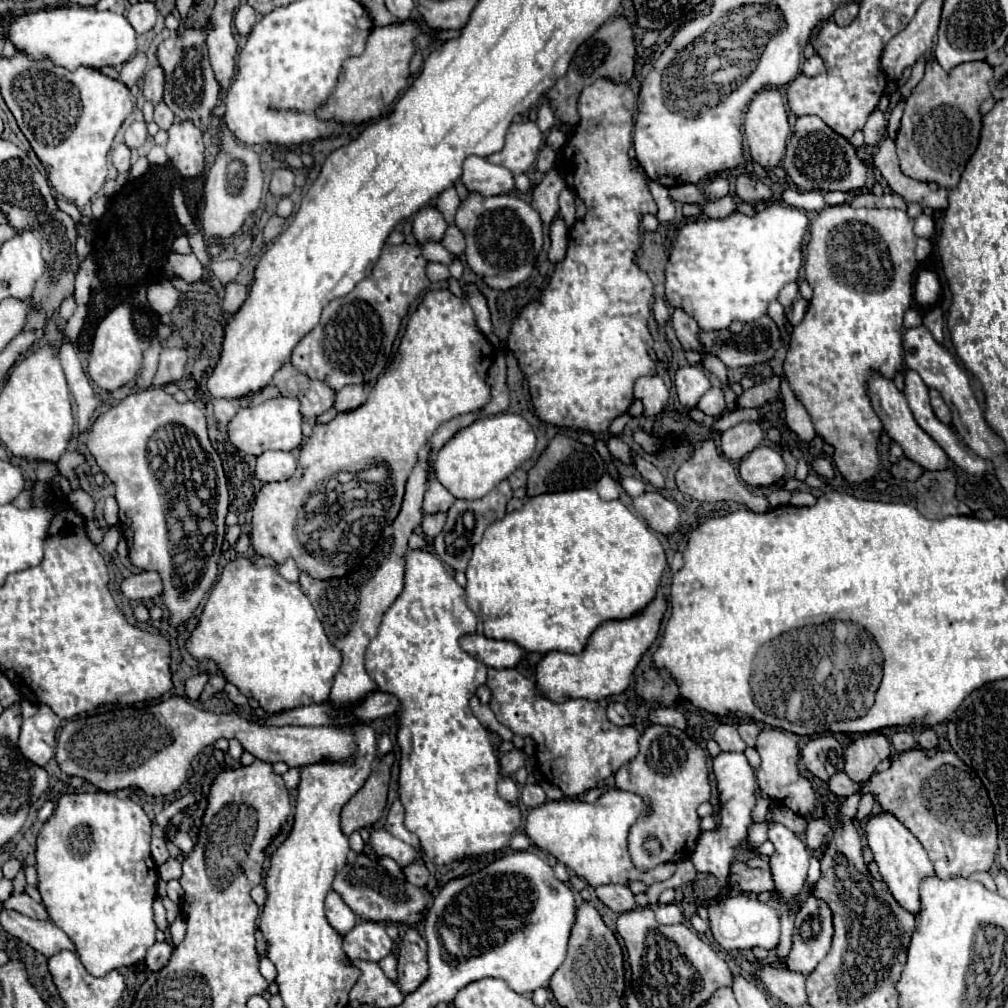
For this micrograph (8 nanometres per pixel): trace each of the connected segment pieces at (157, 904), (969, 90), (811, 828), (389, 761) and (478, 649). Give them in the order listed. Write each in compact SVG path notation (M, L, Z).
M157 897L153 903L153 911L154 911L154 921L157 925L157 928L165 931L169 924L166 919L166 910L163 906L162 899Z
M929 61L925 67L925 75L919 81L919 85L913 89L911 97L907 99L905 105L905 113L901 119L901 129L897 133L897 155L899 155L899 163L901 163L901 171L917 181L935 181L939 187L945 189L953 189L957 187L961 173L967 165L967 161L973 157L977 145L979 145L979 137L981 137L981 113L979 107L985 99L991 97L991 89L989 89L989 81L993 79L993 67L985 61L971 61L971 63L961 63L957 67L953 67L951 71L941 69L941 65L937 61Z
M827 817L809 819L805 829L805 845L809 847L809 851L819 851L825 845L829 833L831 833L831 825Z
M393 753L385 755L377 765L375 771L369 775L365 785L347 801L341 811L341 831L349 837L353 831L363 827L373 827L387 805L387 785L393 765Z
M485 635L461 637L461 647L491 669L511 669L523 659L525 651L513 641L497 641Z

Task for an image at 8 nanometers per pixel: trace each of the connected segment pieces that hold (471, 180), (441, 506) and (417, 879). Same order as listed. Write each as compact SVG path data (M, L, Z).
M469 157L463 165L463 183L469 191L477 191L481 195L507 195L515 189L513 173L501 165L493 165L483 157Z
M429 481L429 489L425 493L423 501L423 511L425 513L437 513L437 511L449 511L449 507L455 503L455 497L439 483L439 481Z
M413 863L413 865L405 867L403 873L405 873L407 881L413 883L415 887L425 887L427 881L429 881L429 869L425 865L421 865L421 863Z

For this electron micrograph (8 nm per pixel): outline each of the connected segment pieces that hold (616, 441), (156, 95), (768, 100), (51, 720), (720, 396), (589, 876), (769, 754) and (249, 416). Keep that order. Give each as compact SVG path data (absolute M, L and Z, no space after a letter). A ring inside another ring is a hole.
M611 437L607 443L611 455L619 457L623 463L631 463L631 455L629 455L629 447L619 439L619 437Z
M153 67L151 71L145 73L145 83L143 83L143 97L145 101L157 105L163 99L163 73L161 67Z
M767 87L761 89L745 115L745 135L749 141L749 151L755 163L759 163L761 167L775 167L781 157L785 155L785 145L787 145L787 137L789 137L791 129L789 129L789 121L787 121L787 107L785 107L785 99L781 95L779 89L775 87Z
M41 705L33 717L23 719L21 733L19 733L21 755L39 767L47 765L47 761L53 757L53 751L55 751L55 733L57 733L59 725L61 725L59 717L47 705ZM39 715L47 715L45 731L39 729L35 723L35 719L39 719Z
M711 387L697 403L697 409L701 409L705 415L719 415L725 409L723 387Z
M615 789L601 795L597 803L585 803L581 799L547 801L545 805L529 811L525 833L537 847L549 851L557 861L569 867L577 877L585 879L591 887L609 883L627 885L629 881L643 881L645 885L653 885L667 881L675 873L675 863L663 863L649 871L641 871L631 863L627 837L631 825L643 813L649 813L649 807L645 807L645 799L641 795Z
M769 726L764 727L757 737L757 747L755 747L761 755L761 767L755 771L755 777L757 777L757 783L759 783L759 789L763 795L769 795L773 799L781 799L783 807L789 807L793 813L805 817L811 811L815 811L817 795L815 795L811 781L805 779L797 769L797 765L799 765L797 741L798 736L791 732L773 729Z
M277 397L269 399L261 405L245 407L241 409L231 421L229 421L229 441L243 453L249 455L261 455L267 449L279 449L279 451L291 451L301 445L303 433L301 433L301 413L299 413L299 401L293 397Z

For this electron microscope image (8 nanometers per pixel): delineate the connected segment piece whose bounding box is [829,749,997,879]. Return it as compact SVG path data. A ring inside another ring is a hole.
M911 749L895 755L887 771L873 773L865 783L857 783L845 773L837 773L833 775L833 781L829 781L829 789L833 793L871 793L875 801L881 805L881 811L895 815L927 849L939 879L969 877L975 871L989 871L995 863L997 825L991 801L981 779L953 751L937 751L933 757L929 757L921 749Z

